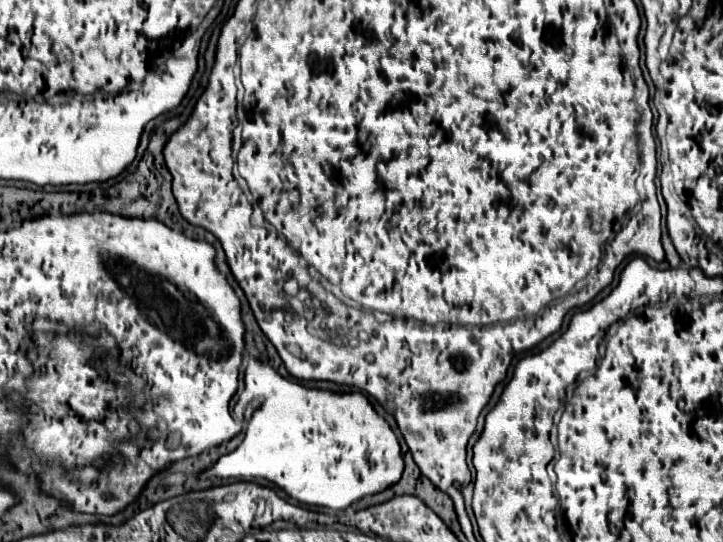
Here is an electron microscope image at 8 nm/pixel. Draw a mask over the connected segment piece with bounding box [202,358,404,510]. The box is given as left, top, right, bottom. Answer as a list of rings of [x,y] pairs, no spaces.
[[[250,358],[244,376],[244,392],[234,408],[236,416],[246,426],[242,444],[222,456],[202,478],[264,478],[282,488],[288,496],[310,506],[326,506],[330,510],[344,510],[368,494],[382,492],[400,480],[404,460],[398,438],[390,424],[372,408],[364,394],[336,394],[330,390],[306,388],[298,382],[282,378],[272,366]]]

